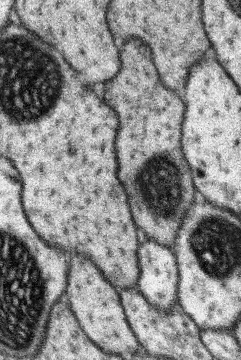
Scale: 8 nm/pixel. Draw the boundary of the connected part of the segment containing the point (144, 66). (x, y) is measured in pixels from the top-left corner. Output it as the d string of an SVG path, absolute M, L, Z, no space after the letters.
M130 42L120 52L124 68L116 74L116 80L106 84L104 98L120 120L116 138L116 154L120 160L118 178L128 194L134 222L148 240L173 249L190 200L194 202L190 168L180 148L184 102L160 82L148 46L142 46L142 54L138 46L138 42Z

